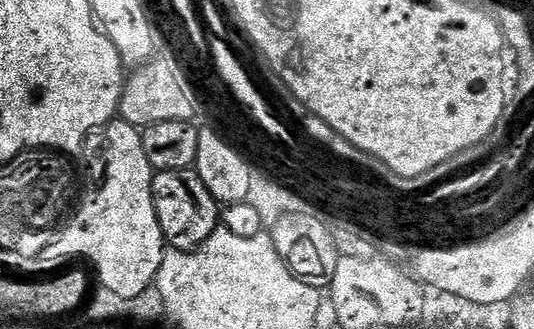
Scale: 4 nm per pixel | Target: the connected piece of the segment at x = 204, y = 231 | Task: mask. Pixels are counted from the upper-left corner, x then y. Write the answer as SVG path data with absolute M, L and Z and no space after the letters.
M195 170L186 171L156 171L152 176L152 196L154 197L154 209L158 213L158 225L162 225L164 242L174 251L193 251L208 237L214 233L216 227L222 223L222 207L216 198L206 189L202 177Z

